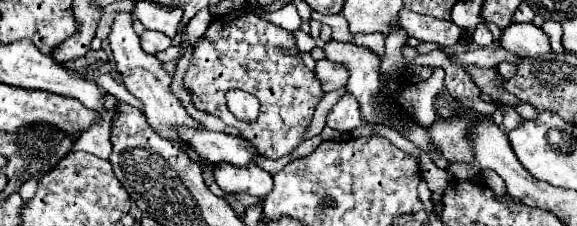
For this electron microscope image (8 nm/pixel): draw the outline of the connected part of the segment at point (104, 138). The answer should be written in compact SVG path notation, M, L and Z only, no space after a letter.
M108 95L108 111L102 113L102 121L96 127L90 127L88 133L84 131L72 145L70 151L86 151L100 159L110 159L112 155L112 143L110 143L110 131L112 131L112 95Z

